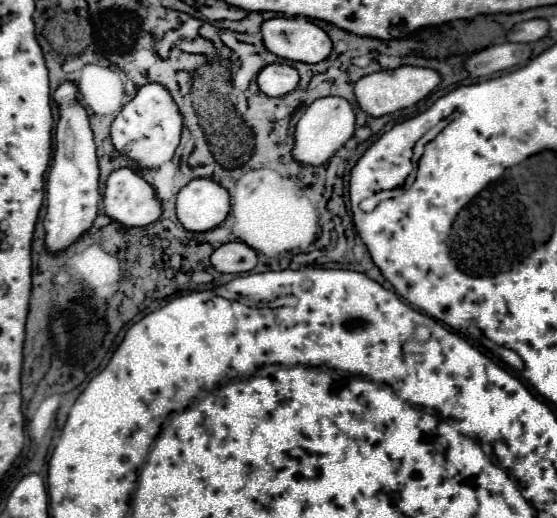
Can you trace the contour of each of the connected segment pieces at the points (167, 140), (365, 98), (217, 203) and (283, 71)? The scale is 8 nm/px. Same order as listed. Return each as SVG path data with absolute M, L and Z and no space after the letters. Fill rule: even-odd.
M146 84L114 118L110 126L110 140L114 148L126 158L130 158L138 168L152 170L172 160L174 150L180 142L180 132L182 132L182 116L168 90L160 84Z
M400 66L396 70L382 70L382 72L374 72L374 74L360 78L354 86L354 96L360 104L360 108L368 116L378 118L378 116L392 114L392 112L414 106L416 102L426 98L438 84L440 84L440 74L436 70L416 68L416 66Z
M194 178L176 198L176 216L188 232L216 228L230 210L228 192L210 178Z
M270 64L260 70L256 84L262 94L270 98L280 98L298 88L298 72L288 64Z

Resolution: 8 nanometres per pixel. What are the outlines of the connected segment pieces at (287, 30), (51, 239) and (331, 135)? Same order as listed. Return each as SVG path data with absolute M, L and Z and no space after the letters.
M270 18L262 24L260 36L272 54L290 62L318 64L332 52L328 34L306 18Z
M72 82L62 84L54 92L54 100L60 106L60 120L56 126L56 152L52 168L48 172L46 184L46 250L56 254L72 246L90 230L92 222L100 212L100 192L98 192L98 160L94 136L88 124L88 114L76 100L76 86Z
M326 96L318 98L312 102L300 122L296 124L294 130L294 148L292 148L292 158L300 164L310 164L310 166L322 166L336 154L338 148L342 148L350 136L354 134L354 110L348 100L338 98L338 96Z

